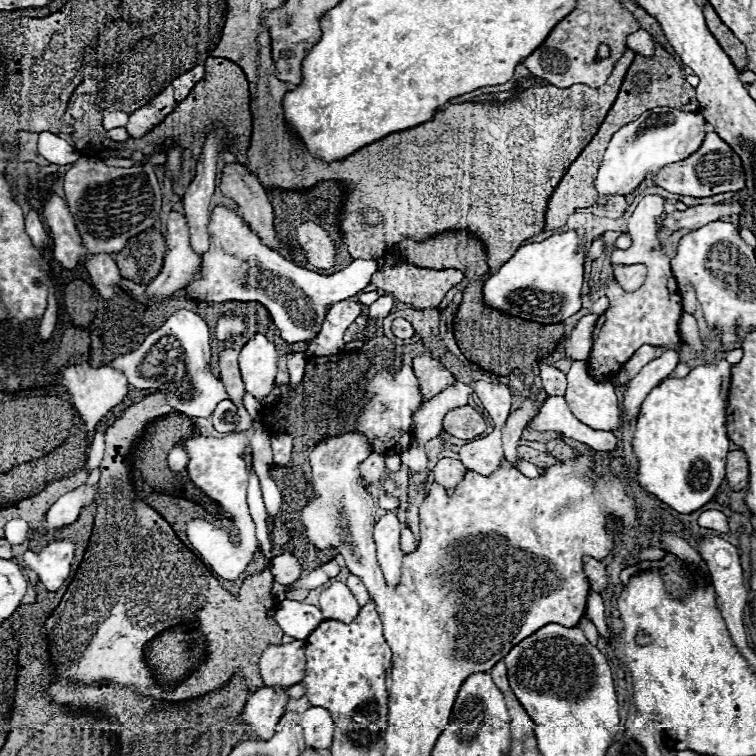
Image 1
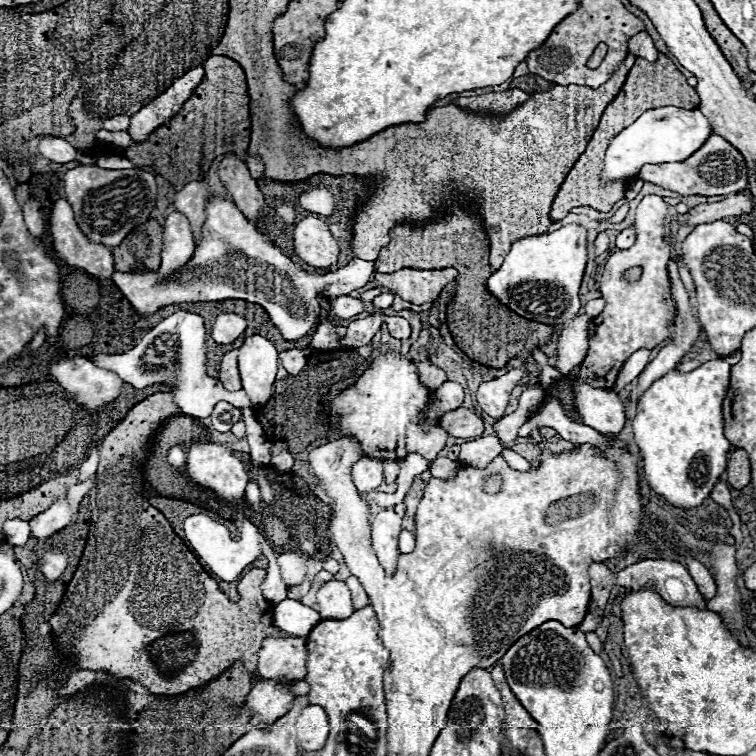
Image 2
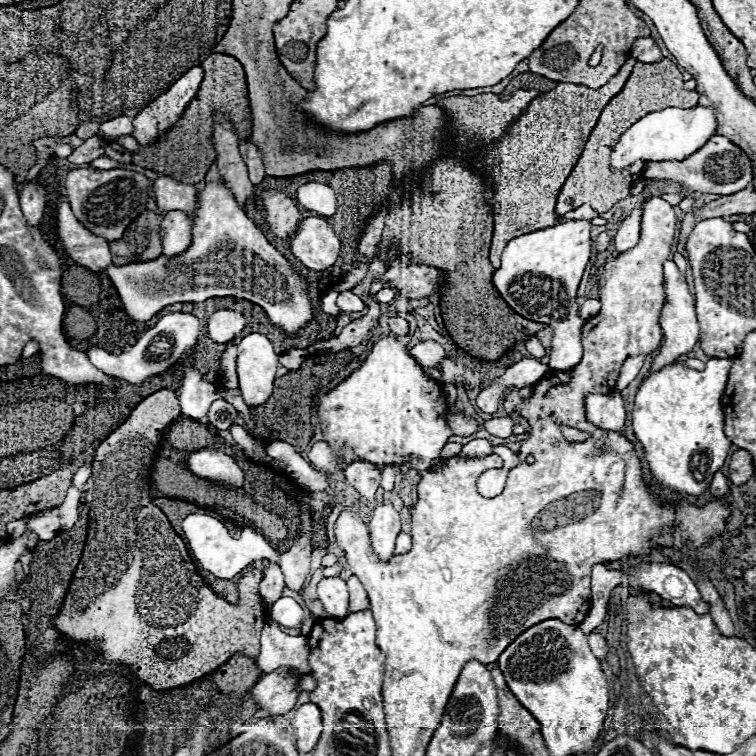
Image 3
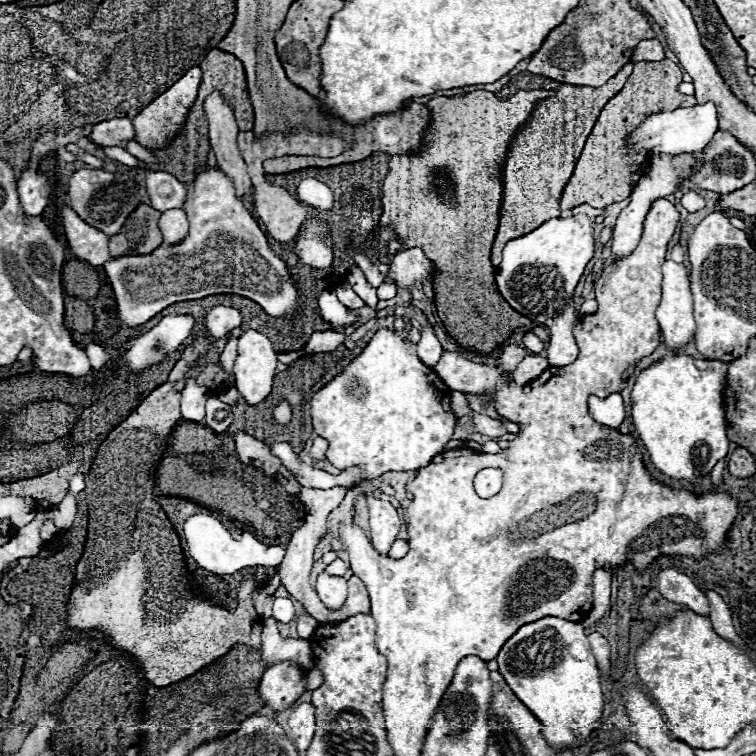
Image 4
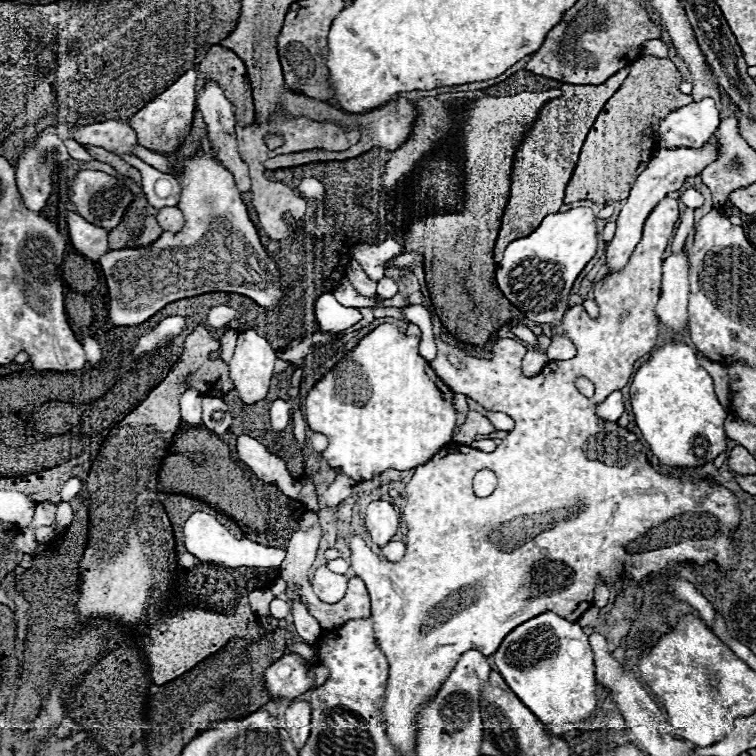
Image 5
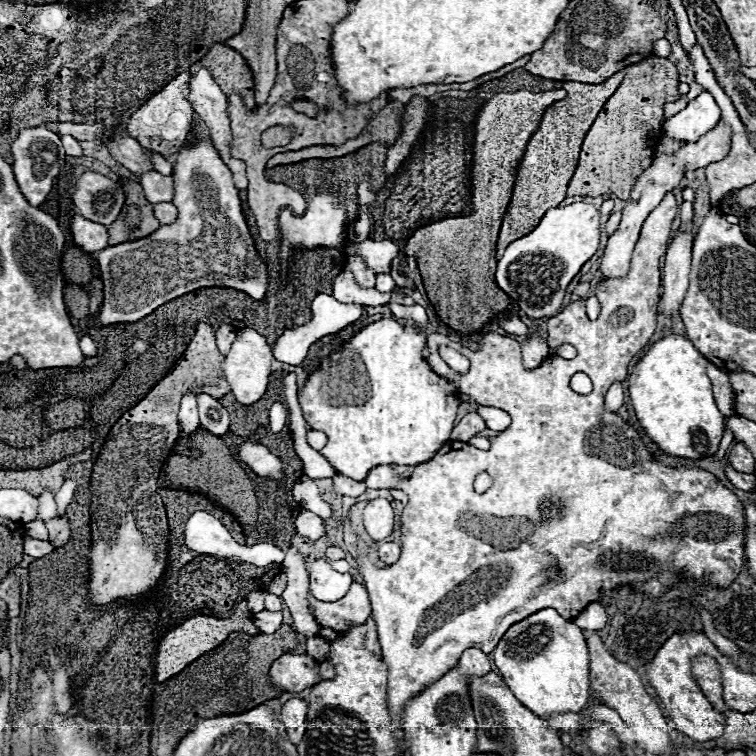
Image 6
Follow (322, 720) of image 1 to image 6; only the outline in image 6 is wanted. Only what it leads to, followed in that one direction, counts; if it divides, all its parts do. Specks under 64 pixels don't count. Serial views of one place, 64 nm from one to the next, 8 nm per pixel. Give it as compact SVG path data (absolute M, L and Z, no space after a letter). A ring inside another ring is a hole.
M290 698L280 710L280 724L286 728L286 734L292 744L298 744L302 740L306 726L306 712L308 702L300 698Z

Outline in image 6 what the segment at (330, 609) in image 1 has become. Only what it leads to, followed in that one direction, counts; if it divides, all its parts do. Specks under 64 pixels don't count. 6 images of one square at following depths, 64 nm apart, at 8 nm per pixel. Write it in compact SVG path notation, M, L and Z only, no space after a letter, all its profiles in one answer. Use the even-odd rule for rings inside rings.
M326 558L312 560L308 564L308 574L310 574L310 592L320 602L340 600L352 584L352 574L340 574L332 570Z

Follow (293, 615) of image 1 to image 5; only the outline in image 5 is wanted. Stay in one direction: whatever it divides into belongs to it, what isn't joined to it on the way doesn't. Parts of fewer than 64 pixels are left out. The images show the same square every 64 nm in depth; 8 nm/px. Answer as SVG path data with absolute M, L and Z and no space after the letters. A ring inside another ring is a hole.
M274 598L274 600L270 602L270 614L272 614L274 618L282 620L282 618L286 618L286 616L290 614L290 604L284 602L284 600L280 600L280 598Z

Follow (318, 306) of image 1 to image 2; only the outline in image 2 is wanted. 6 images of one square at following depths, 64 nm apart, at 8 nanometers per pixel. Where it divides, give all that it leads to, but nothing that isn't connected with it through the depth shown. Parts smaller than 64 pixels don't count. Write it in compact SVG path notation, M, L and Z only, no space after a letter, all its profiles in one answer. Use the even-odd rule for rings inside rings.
M210 194L204 214L206 220L202 224L202 242L198 242L192 258L172 278L160 280L160 270L112 272L114 284L142 318L152 316L156 310L168 304L220 302L234 298L260 304L286 340L298 340L306 336L320 320L318 296L328 298L354 292L368 282L374 270L374 262L354 258L348 266L336 272L328 272L324 276L306 274L298 270L294 262L280 252L280 248L266 242L232 200Z

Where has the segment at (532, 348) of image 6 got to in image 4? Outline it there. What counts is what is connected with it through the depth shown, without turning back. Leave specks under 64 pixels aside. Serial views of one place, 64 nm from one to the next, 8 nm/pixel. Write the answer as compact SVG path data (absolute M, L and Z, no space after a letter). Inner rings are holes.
M528 354L528 356L518 364L518 368L514 370L512 378L514 378L518 384L526 384L526 382L538 378L546 368L548 368L548 360L546 360L546 358L538 356L538 354Z

